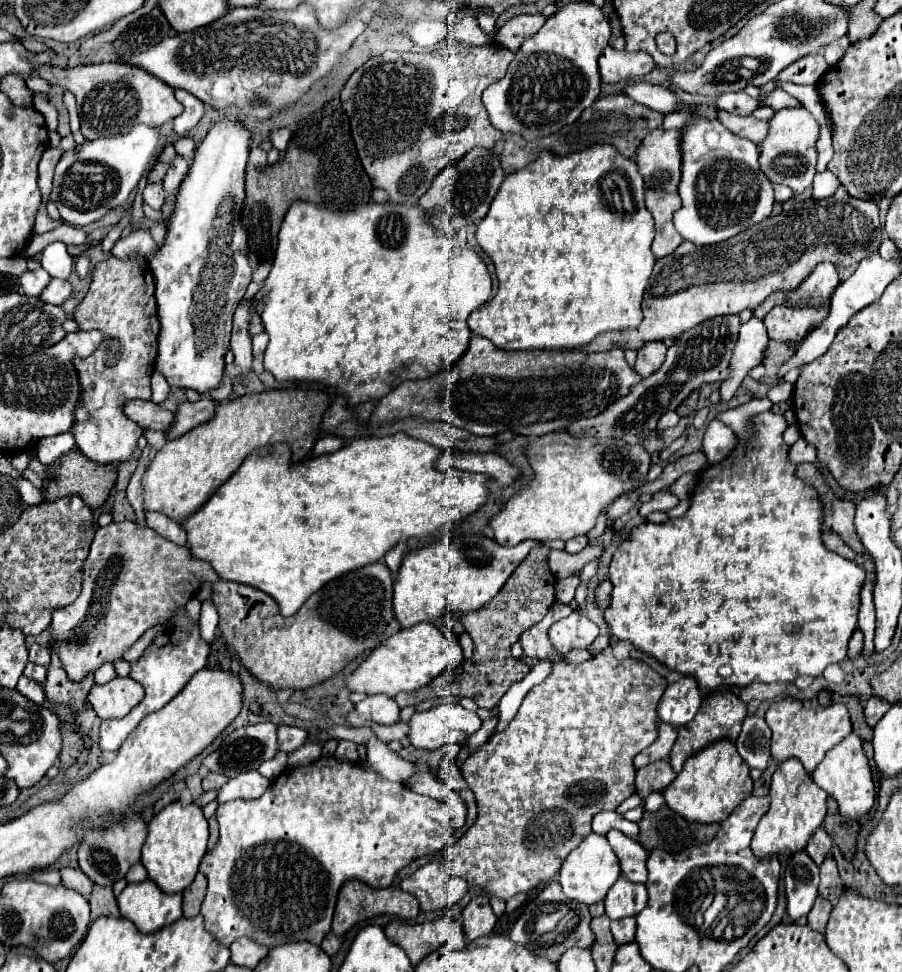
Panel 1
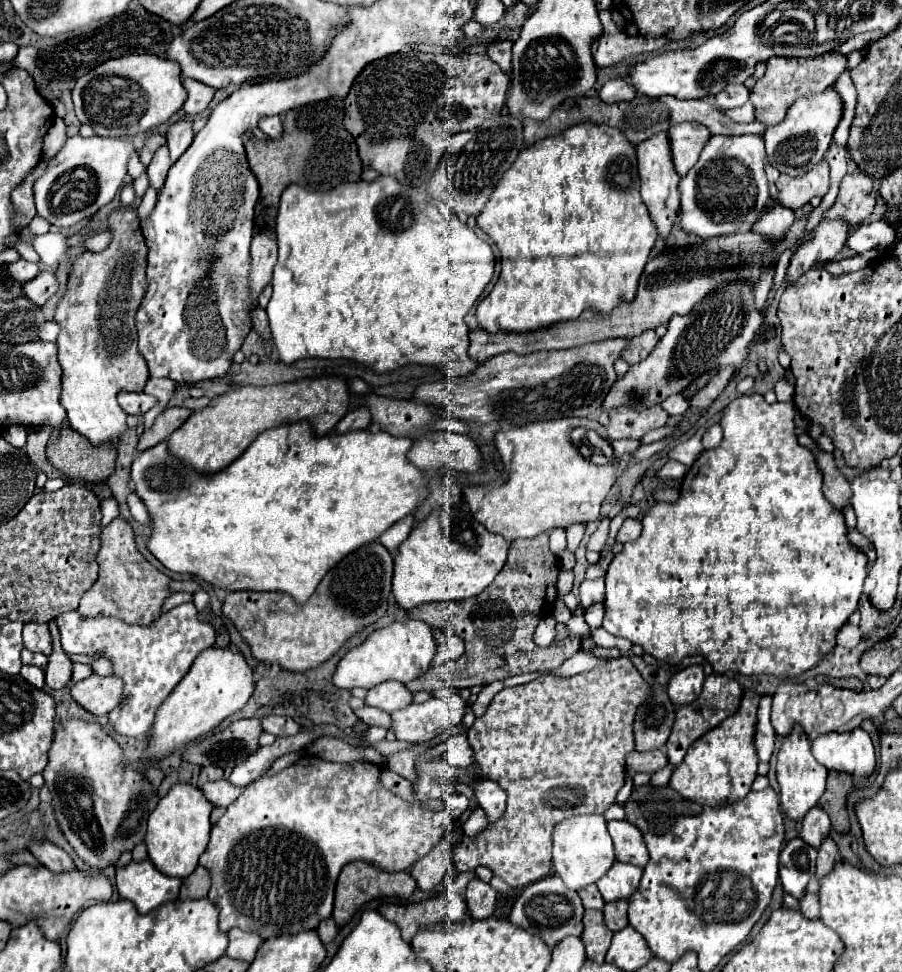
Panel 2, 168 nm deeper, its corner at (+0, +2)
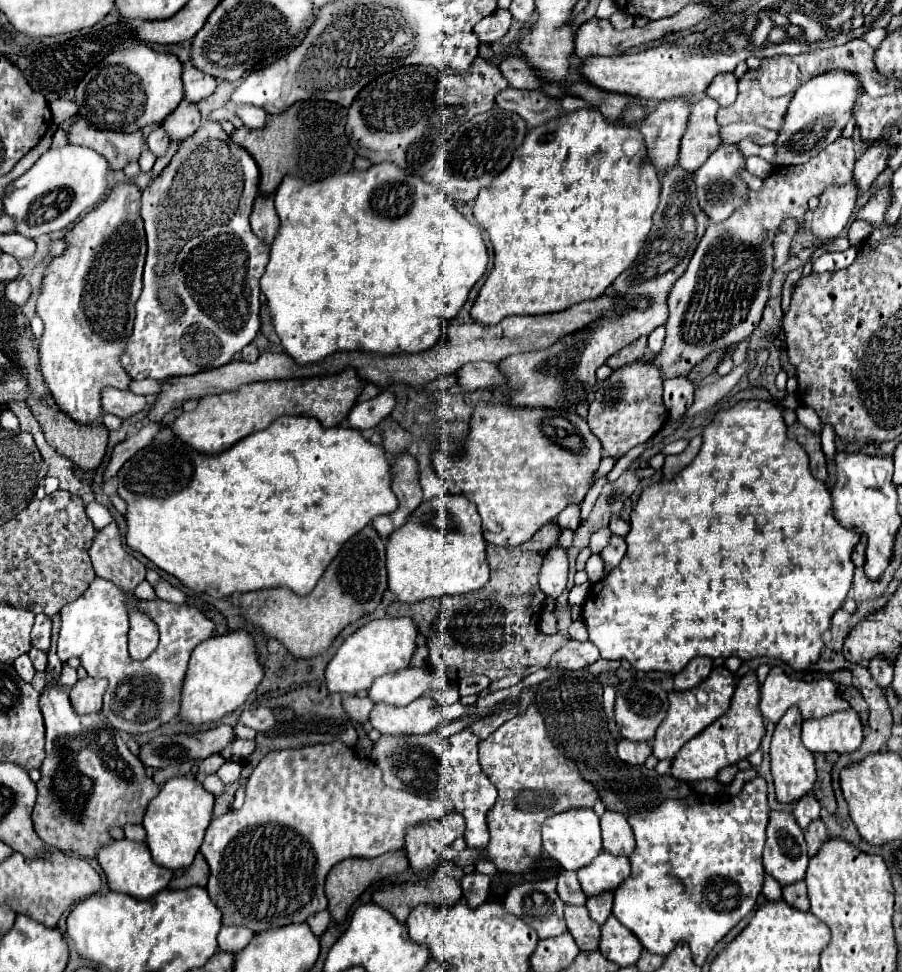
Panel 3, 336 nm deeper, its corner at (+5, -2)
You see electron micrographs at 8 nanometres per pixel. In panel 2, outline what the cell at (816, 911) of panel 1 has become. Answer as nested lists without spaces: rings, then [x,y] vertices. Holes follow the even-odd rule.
[[[813,877],[807,885],[807,895],[801,899],[801,913],[807,919],[819,919],[819,881]]]

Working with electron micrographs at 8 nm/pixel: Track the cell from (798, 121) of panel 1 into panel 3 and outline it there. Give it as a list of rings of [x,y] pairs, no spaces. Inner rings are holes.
[[[826,71],[810,81],[806,81],[794,95],[786,123],[778,133],[778,153],[776,153],[776,167],[780,165],[800,165],[814,155],[818,155],[826,145],[836,141],[846,127],[848,119],[852,117],[854,103],[858,95],[864,91],[860,79],[852,71]]]

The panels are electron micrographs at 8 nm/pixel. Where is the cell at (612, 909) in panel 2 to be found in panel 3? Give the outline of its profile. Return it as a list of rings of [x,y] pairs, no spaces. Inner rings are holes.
[[[604,891],[604,893],[600,893],[600,895],[588,897],[586,909],[588,909],[590,917],[592,917],[598,925],[602,925],[604,919],[608,919],[608,915],[612,913],[612,899],[614,899],[612,891]]]

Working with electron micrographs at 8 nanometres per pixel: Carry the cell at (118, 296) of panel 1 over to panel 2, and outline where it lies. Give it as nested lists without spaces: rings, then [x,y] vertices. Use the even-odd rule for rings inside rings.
[[[115,211],[109,215],[107,223],[113,233],[111,245],[101,253],[85,251],[83,255],[75,259],[71,267],[67,295],[57,305],[57,311],[53,317],[61,325],[61,333],[57,339],[59,359],[61,359],[61,369],[63,369],[61,403],[67,411],[69,425],[77,433],[81,433],[85,439],[89,439],[89,443],[93,445],[117,443],[121,439],[121,435],[129,427],[127,427],[127,413],[117,403],[117,393],[119,391],[143,391],[149,379],[147,363],[139,351],[137,329],[135,329],[135,313],[147,289],[145,239],[139,229],[135,211]]]

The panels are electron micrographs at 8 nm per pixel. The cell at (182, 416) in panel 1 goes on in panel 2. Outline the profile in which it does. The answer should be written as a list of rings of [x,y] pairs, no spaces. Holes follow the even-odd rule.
[[[169,407],[169,409],[165,409],[157,417],[157,421],[153,423],[153,427],[141,435],[137,449],[145,451],[145,449],[149,449],[149,447],[153,447],[153,445],[157,445],[161,441],[165,441],[175,429],[179,429],[189,419],[191,413],[193,411],[187,409],[187,407]]]

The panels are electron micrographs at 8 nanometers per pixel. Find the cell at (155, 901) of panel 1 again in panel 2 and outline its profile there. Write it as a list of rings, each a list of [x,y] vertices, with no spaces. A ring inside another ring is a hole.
[[[149,859],[141,863],[131,861],[127,867],[117,869],[117,891],[121,899],[131,901],[141,915],[169,901],[177,901],[179,889],[181,879],[163,875]]]

